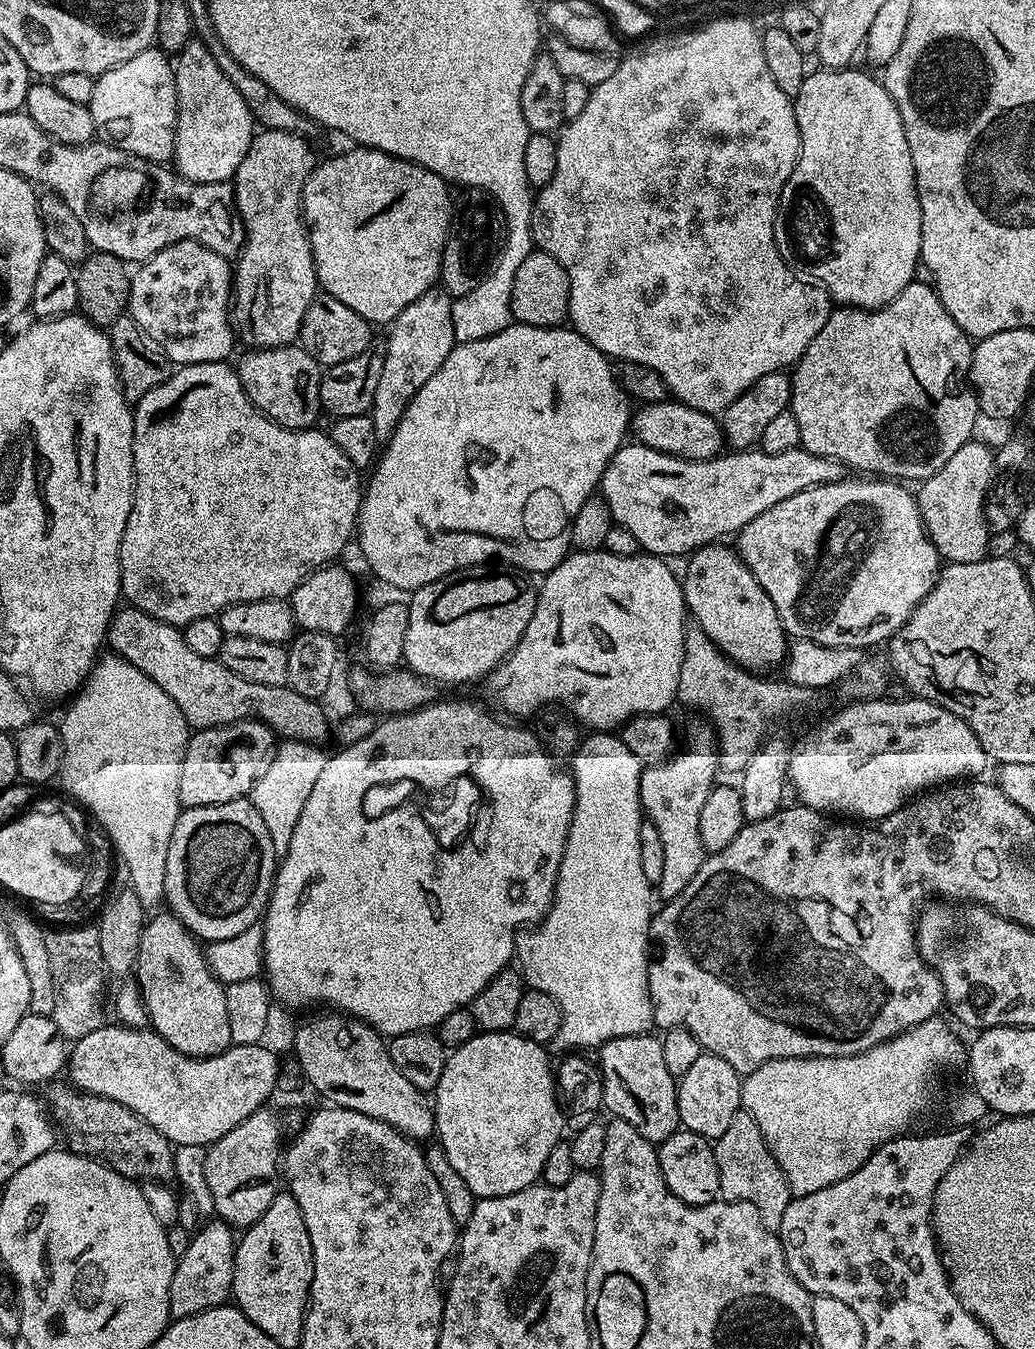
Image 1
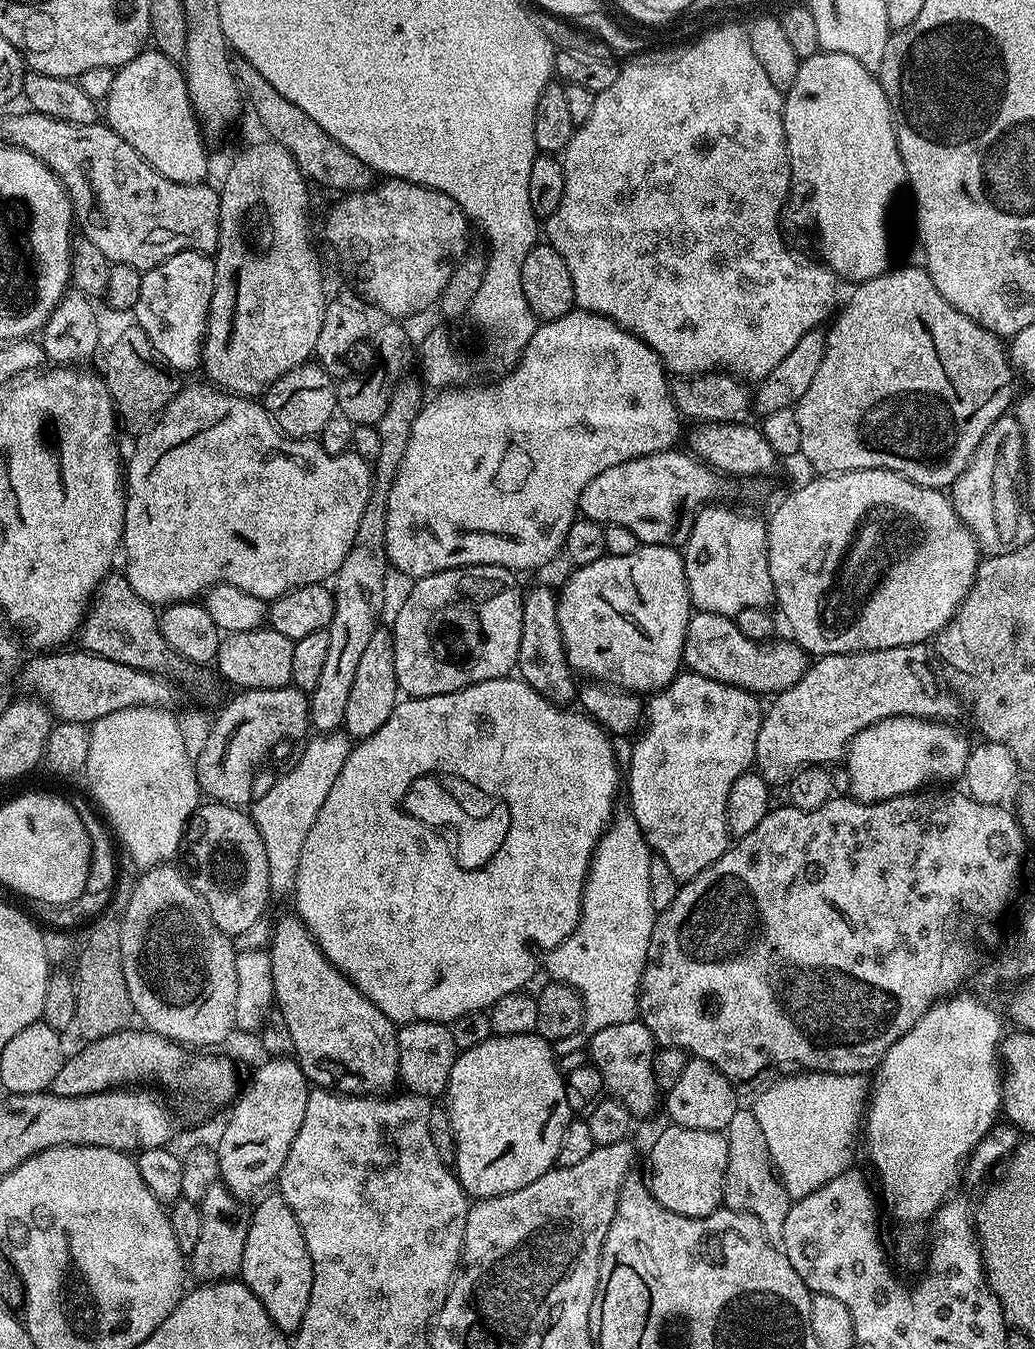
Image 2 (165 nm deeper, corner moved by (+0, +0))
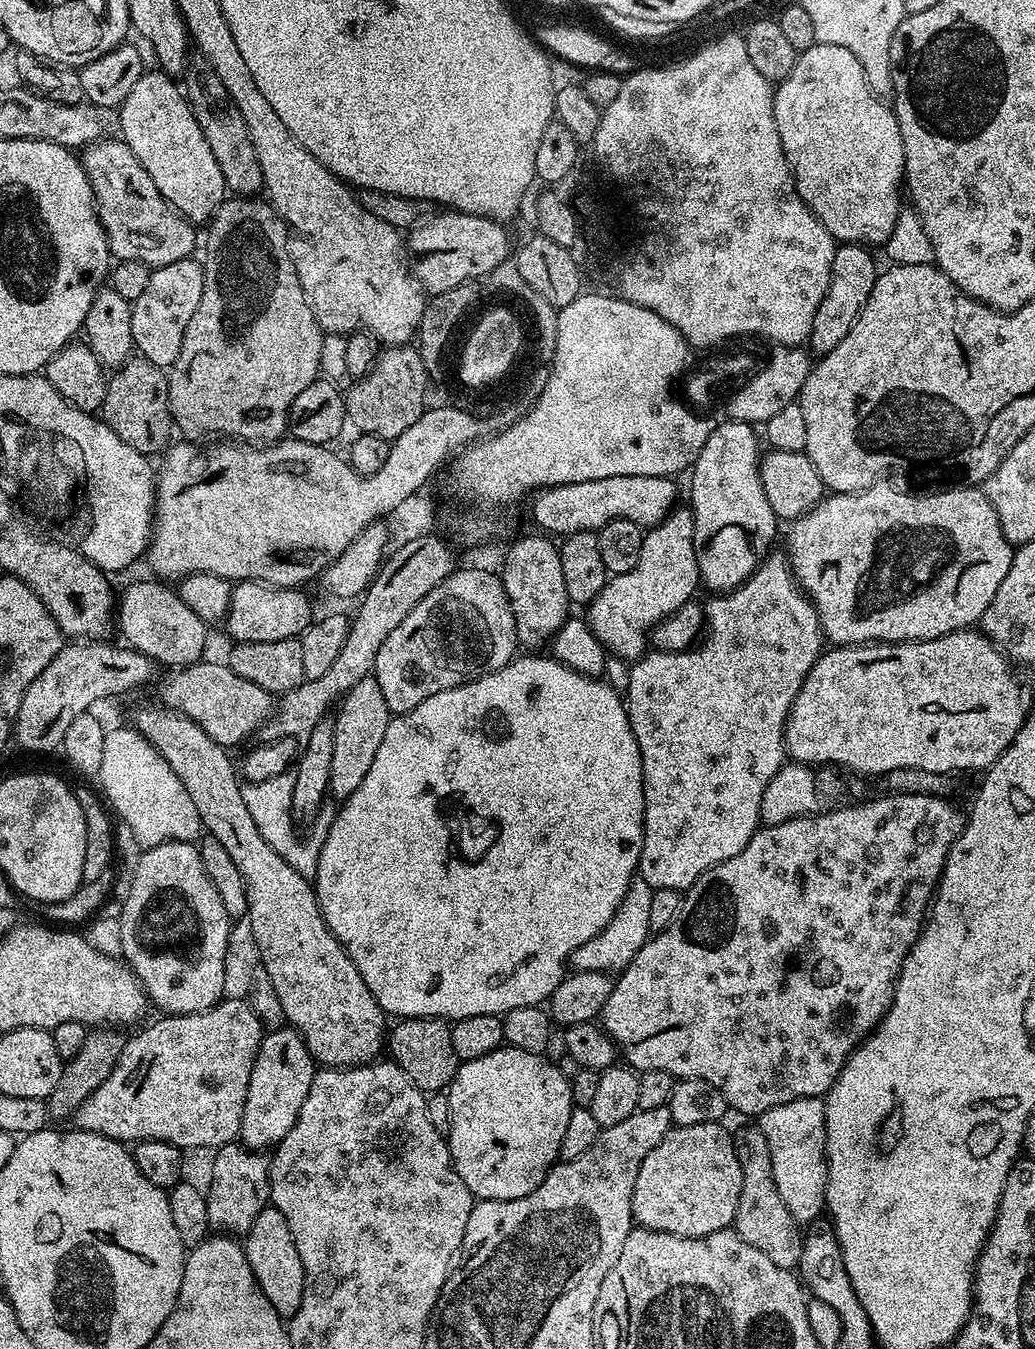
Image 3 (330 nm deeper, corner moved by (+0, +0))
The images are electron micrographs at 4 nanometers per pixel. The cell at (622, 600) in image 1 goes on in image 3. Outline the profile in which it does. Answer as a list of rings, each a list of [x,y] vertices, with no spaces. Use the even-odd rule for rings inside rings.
[[[680,506],[668,513],[668,517],[655,526],[649,527],[644,533],[642,554],[638,554],[638,566],[626,574],[612,576],[604,588],[586,608],[586,619],[590,630],[602,642],[605,649],[613,657],[619,657],[625,662],[635,662],[644,655],[650,644],[650,633],[660,621],[672,615],[674,610],[681,608],[686,601],[697,594],[696,588],[701,587],[700,571],[694,550],[694,518],[692,509]]]

